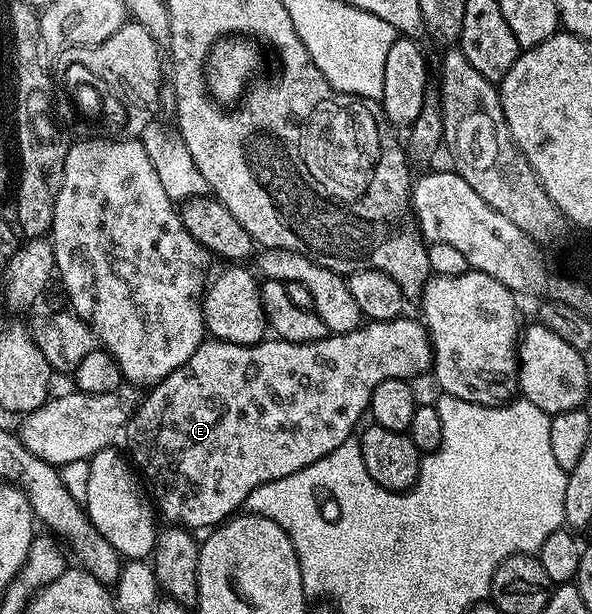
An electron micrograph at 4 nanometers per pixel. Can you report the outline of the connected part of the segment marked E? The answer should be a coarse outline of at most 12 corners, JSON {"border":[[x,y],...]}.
{"border":[[420,319],[202,340],[123,440],[173,526],[331,454]]}

